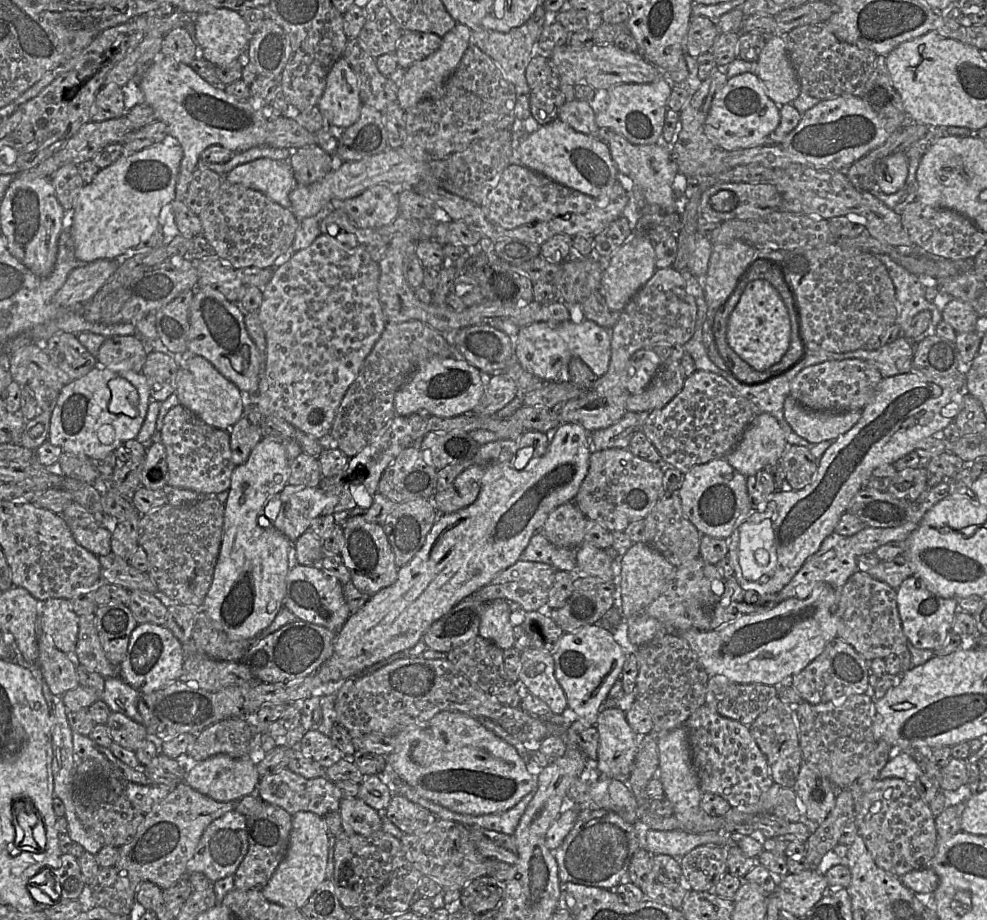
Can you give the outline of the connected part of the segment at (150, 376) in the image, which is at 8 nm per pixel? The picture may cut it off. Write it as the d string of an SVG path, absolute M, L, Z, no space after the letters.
M159 351L148 354L142 373L147 379L151 400L163 402L176 393L179 369L174 356Z

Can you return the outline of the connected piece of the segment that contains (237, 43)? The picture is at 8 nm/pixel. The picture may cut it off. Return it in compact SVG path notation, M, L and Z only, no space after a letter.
M217 8L209 12L194 15L195 42L202 49L203 58L215 66L226 66L246 51L250 33L241 14L226 8Z

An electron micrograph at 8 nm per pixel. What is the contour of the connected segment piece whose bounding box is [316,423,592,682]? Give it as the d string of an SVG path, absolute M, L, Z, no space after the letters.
M561 423L556 429L548 431L549 446L546 453L539 458L531 459L524 470L515 469L512 461L496 461L486 467L482 478L482 487L477 500L469 507L450 514L438 514L431 531L426 537L426 541L413 559L398 570L398 578L394 584L386 587L372 595L368 601L356 613L350 614L343 626L337 631L334 643L333 655L317 670L316 675L323 682L337 681L339 679L349 679L359 675L370 666L389 658L390 656L413 648L422 640L430 626L447 614L455 605L470 597L476 591L490 583L498 574L520 560L520 555L525 550L533 535L539 532L544 525L548 515L562 504L575 500L579 488L584 481L589 468L591 452L591 433L582 426L574 423Z

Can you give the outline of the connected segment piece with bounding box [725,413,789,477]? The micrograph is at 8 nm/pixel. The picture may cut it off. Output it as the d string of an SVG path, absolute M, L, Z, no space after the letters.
M761 413L754 416L740 443L725 459L747 477L781 461L788 446L776 418L769 413Z

